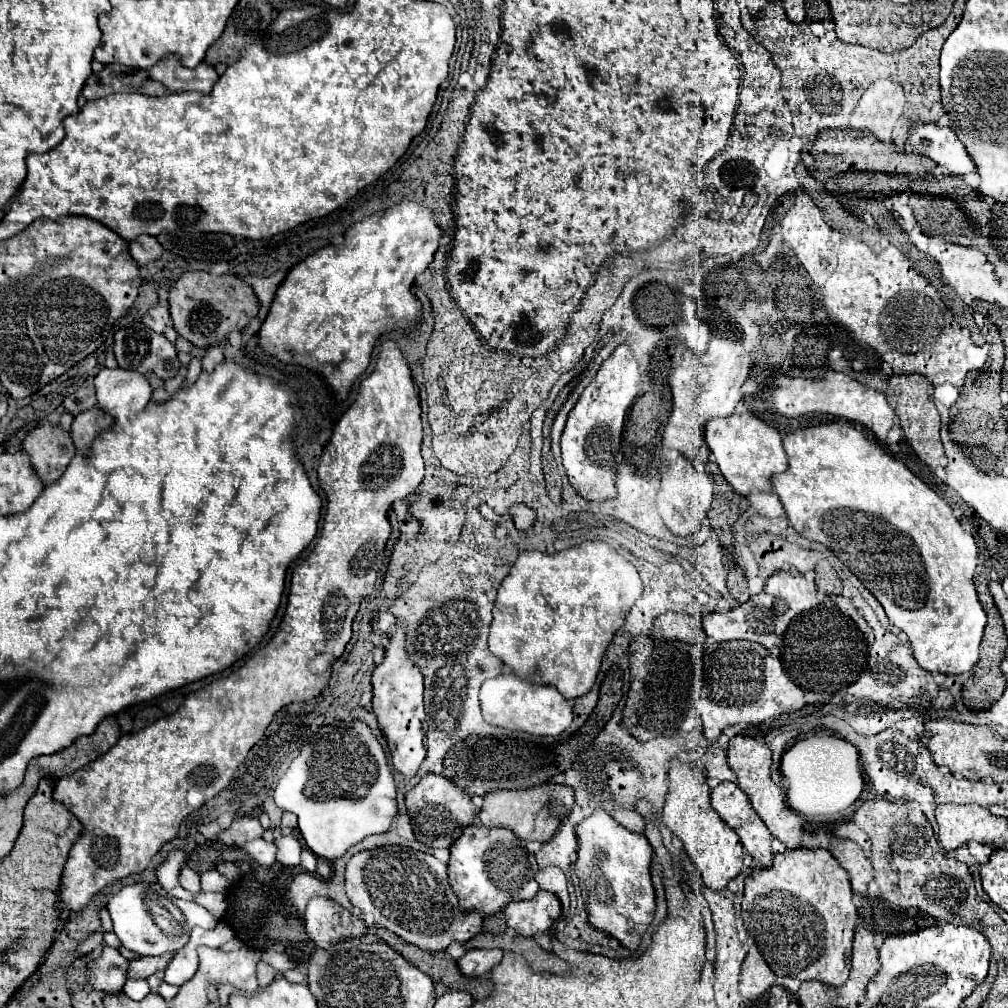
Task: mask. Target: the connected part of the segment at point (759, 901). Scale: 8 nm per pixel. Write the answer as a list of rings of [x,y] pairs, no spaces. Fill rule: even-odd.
[[[795,849],[775,855],[769,869],[757,869],[745,879],[745,895],[741,907],[745,929],[755,939],[761,955],[777,977],[787,975],[799,981],[821,981],[833,989],[847,981],[857,909],[853,905],[849,875],[827,849]]]

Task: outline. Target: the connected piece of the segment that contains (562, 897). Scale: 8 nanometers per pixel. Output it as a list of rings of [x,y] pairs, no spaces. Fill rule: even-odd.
[[[545,867],[537,873],[537,883],[541,889],[555,893],[559,897],[559,901],[569,901],[569,893],[567,893],[567,879],[563,875],[563,871],[559,867]]]

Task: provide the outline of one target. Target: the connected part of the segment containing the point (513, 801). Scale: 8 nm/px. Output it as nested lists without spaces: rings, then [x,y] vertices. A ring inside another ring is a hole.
[[[545,783],[545,785],[537,785],[531,789],[517,789],[517,791],[495,791],[485,795],[485,803],[479,811],[479,817],[481,823],[487,827],[495,827],[495,825],[509,827],[519,839],[545,843],[555,835],[561,821],[567,819],[567,815],[573,809],[573,801],[575,801],[573,789],[557,783]],[[549,815],[557,825],[549,825]]]

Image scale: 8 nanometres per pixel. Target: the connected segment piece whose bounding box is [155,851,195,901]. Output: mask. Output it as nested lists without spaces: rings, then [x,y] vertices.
[[[173,851],[169,853],[169,857],[157,867],[155,875],[157,875],[157,881],[159,885],[171,895],[171,897],[179,897],[179,899],[189,899],[193,901],[195,895],[193,893],[187,893],[181,885],[179,885],[179,871],[181,871],[181,863],[185,859],[185,851]]]

